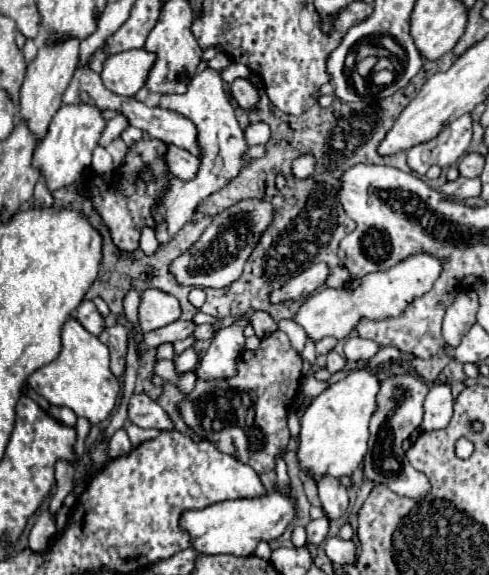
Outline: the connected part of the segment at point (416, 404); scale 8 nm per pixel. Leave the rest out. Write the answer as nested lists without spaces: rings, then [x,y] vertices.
[[[394,373],[380,383],[380,393],[376,395],[376,411],[370,419],[370,439],[364,457],[364,475],[374,483],[386,483],[394,493],[410,499],[420,499],[430,493],[430,481],[424,473],[416,471],[408,459],[404,459],[402,441],[422,423],[422,403],[428,387],[414,373]]]

